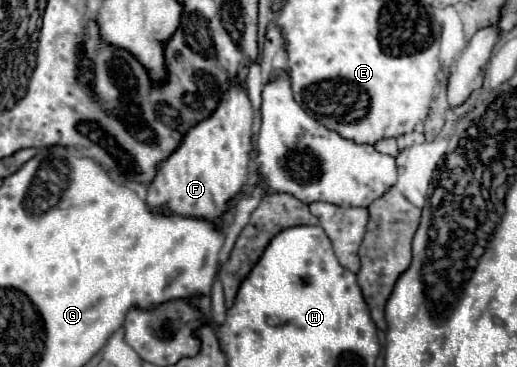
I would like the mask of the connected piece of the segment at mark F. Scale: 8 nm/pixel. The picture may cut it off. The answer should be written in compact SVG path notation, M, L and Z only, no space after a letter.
M241 85L231 87L215 113L197 123L187 133L181 147L159 165L157 177L147 189L149 209L153 213L197 217L217 225L221 215L229 209L229 201L243 191L249 179L249 163L253 153L251 119L253 109L245 89Z

